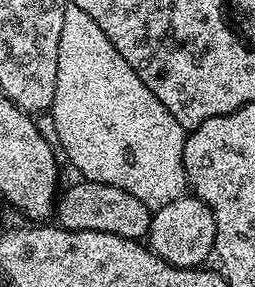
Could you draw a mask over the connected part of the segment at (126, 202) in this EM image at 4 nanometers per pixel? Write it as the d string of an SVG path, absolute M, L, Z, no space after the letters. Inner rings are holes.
M80 179L72 188L64 187L57 200L57 220L62 227L76 232L77 230L93 230L105 234L117 234L121 238L142 241L147 235L152 209L141 202L141 198L133 198L125 190L117 186L109 186L101 182Z

